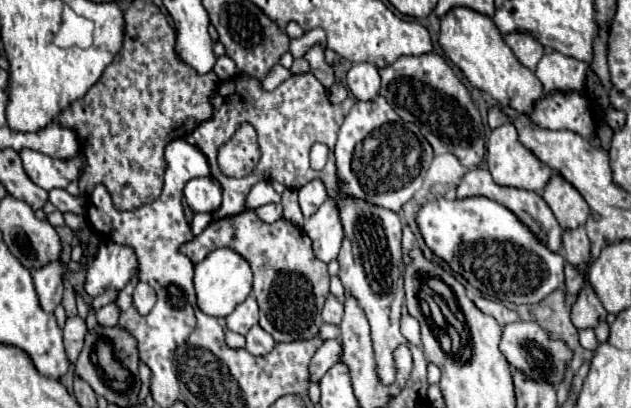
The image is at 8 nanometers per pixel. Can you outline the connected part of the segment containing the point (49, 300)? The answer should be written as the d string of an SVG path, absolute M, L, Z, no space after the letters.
M51 262L51 266L45 266L43 270L33 272L33 284L39 296L39 304L45 312L53 312L55 306L63 298L63 264Z

